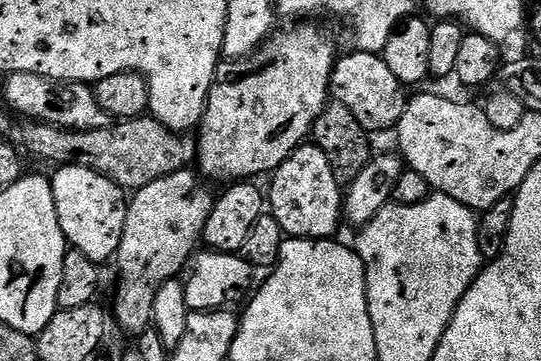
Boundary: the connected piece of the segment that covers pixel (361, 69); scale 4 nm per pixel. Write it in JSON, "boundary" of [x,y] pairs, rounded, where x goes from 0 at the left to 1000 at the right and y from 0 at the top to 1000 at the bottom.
{"boundary":[[[658,136],[647,141],[647,152],[632,150],[616,186],[608,238],[614,271],[649,302],[656,335],[664,335],[664,346],[671,346],[677,363],[725,366],[749,310],[750,244],[738,224],[738,213],[723,202],[715,169],[702,150]]]}

